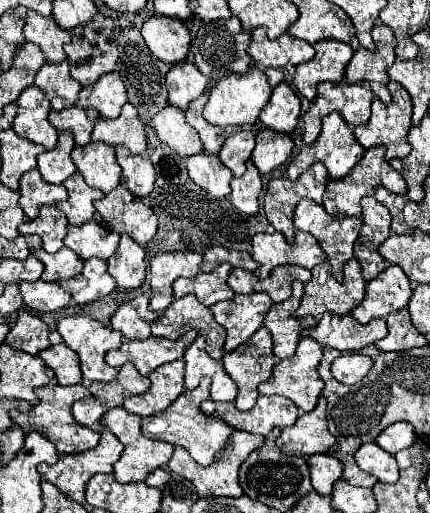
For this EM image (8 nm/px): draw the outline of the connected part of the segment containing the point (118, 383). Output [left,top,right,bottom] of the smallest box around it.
[71,362,151,432]

